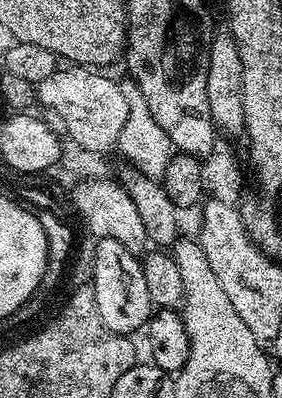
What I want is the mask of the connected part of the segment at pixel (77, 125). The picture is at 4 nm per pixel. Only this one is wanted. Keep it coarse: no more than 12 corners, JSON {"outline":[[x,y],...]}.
{"outline":[[81,65],[36,85],[76,148],[117,144],[129,107],[123,84]]}

